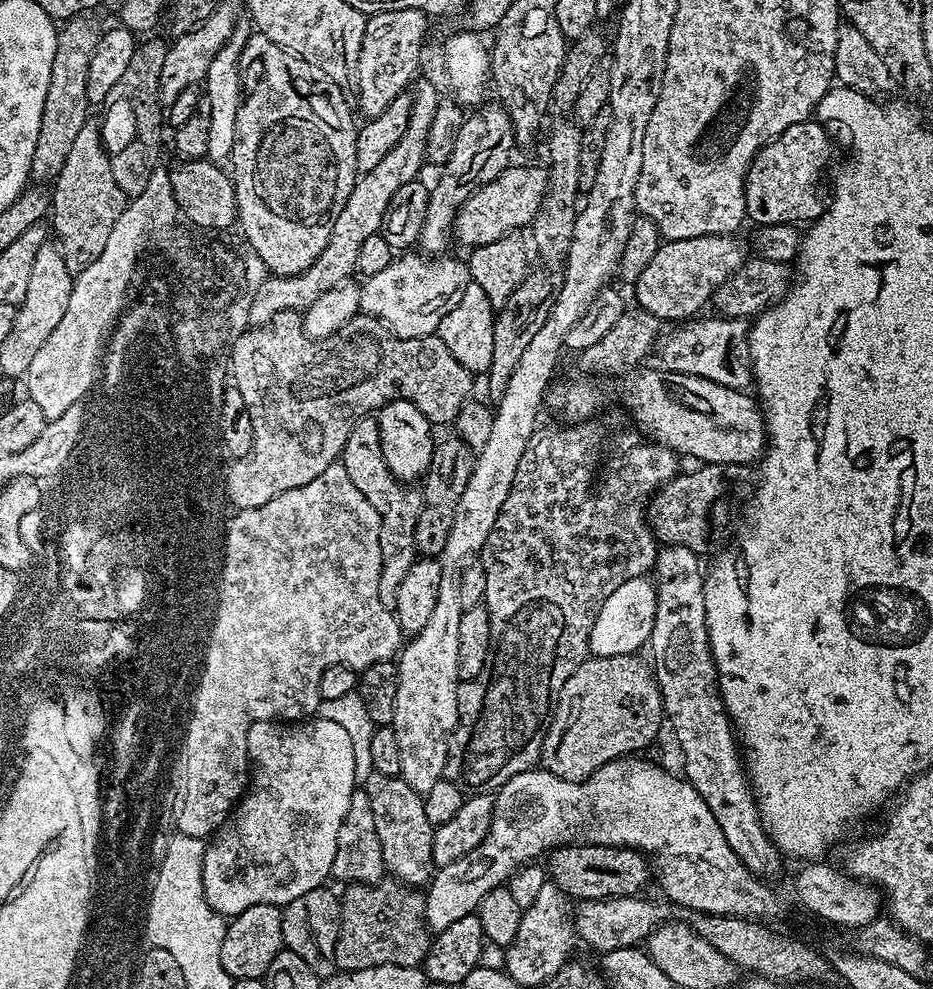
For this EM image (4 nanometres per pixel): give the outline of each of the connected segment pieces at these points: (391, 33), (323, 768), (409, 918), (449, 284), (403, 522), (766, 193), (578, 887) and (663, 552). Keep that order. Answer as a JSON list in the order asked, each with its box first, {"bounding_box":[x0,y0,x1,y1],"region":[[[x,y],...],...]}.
[{"bounding_box":[354,8,429,118],"region":[[[417,8],[373,12],[365,19],[354,81],[354,93],[356,92],[356,100],[360,103],[360,112],[364,115],[362,117],[371,118],[382,114],[386,106],[394,98],[404,94],[417,79],[420,47],[428,34],[428,23],[429,17]]]},{"bounding_box":[202,718,357,918],"region":[[[305,718],[299,722],[281,722],[279,720],[263,720],[254,722],[248,728],[248,758],[250,761],[250,783],[240,798],[240,803],[232,809],[220,829],[212,833],[207,841],[204,861],[202,862],[202,890],[205,901],[223,918],[231,918],[242,914],[242,910],[250,910],[250,906],[274,904],[283,906],[294,902],[294,898],[302,898],[310,890],[321,887],[324,879],[332,876],[334,854],[338,850],[338,826],[342,826],[342,818],[346,818],[346,810],[350,810],[350,798],[357,791],[356,767],[354,766],[354,749],[346,730],[335,722],[319,718]]]},{"bounding_box":[334,878,430,972],"region":[[[385,878],[379,884],[350,884],[343,889],[340,896],[340,929],[338,946],[334,950],[337,969],[345,972],[366,970],[376,966],[414,967],[423,965],[430,932],[424,919],[425,893],[412,886],[405,886],[395,879]]]},{"bounding_box":[360,250,472,340],"region":[[[416,250],[397,255],[386,270],[367,277],[360,284],[360,312],[380,321],[400,340],[433,335],[439,329],[442,318],[446,318],[446,314],[462,302],[466,286],[472,283],[467,263],[463,259],[451,260],[450,257],[440,254],[433,258]]]},{"bounding_box":[342,418,424,609],"region":[[[375,418],[362,419],[356,423],[354,430],[350,430],[350,438],[346,438],[342,453],[342,462],[346,466],[346,474],[350,474],[350,482],[354,482],[354,486],[362,490],[366,502],[370,502],[374,510],[378,510],[382,546],[382,574],[378,578],[378,598],[382,598],[382,606],[395,609],[398,586],[402,586],[406,570],[410,570],[412,563],[418,559],[414,526],[418,526],[418,518],[424,505],[421,489],[397,480],[394,474],[390,474],[386,458],[382,458],[382,442]]]},{"bounding_box":[744,118,834,225],"region":[[[809,118],[782,130],[769,142],[763,144],[750,162],[750,170],[744,179],[746,217],[753,225],[794,224],[800,220],[819,220],[826,207],[825,197],[820,197],[820,179],[824,167],[832,156],[834,141],[824,125]]]},{"bounding_box":[546,842,650,901],"region":[[[564,842],[547,853],[546,876],[573,901],[639,897],[650,884],[650,864],[643,852],[587,842]]]},{"bounding_box":[647,544,782,882],"region":[[[677,544],[671,546],[664,546],[656,553],[656,563],[654,565],[654,585],[657,594],[657,613],[654,614],[654,624],[652,636],[647,640],[647,647],[652,648],[652,660],[650,659],[651,667],[654,669],[654,675],[657,686],[660,688],[662,702],[664,703],[664,714],[666,717],[666,724],[669,728],[672,727],[672,732],[676,735],[676,740],[680,743],[680,752],[684,755],[684,772],[683,775],[690,781],[698,790],[698,794],[702,794],[702,798],[706,802],[706,806],[710,806],[710,814],[714,814],[714,818],[718,822],[718,826],[722,826],[722,834],[726,834],[726,842],[730,842],[730,850],[734,850],[734,854],[738,854],[738,858],[744,863],[747,868],[752,872],[753,876],[759,876],[765,882],[776,882],[780,876],[780,860],[782,861],[782,853],[777,848],[776,843],[768,837],[768,833],[764,830],[764,824],[760,821],[760,812],[758,809],[757,799],[754,797],[752,787],[748,778],[746,777],[745,769],[742,767],[742,758],[736,754],[738,752],[738,742],[734,737],[734,726],[728,719],[728,713],[724,711],[724,701],[720,699],[720,689],[718,687],[718,673],[716,670],[716,663],[712,657],[712,647],[708,641],[708,627],[706,626],[706,598],[704,597],[704,578],[705,573],[700,572],[700,564],[702,564],[701,557],[697,556],[686,546],[678,546]]]}]

